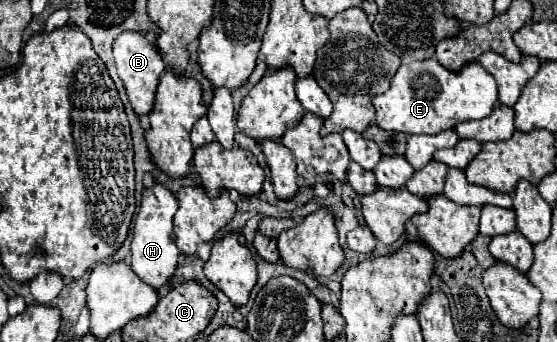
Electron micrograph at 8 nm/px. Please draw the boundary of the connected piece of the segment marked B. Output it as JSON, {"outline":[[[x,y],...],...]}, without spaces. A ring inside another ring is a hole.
{"outline":[[[124,31],[122,35],[118,35],[118,39],[114,41],[114,61],[116,61],[116,69],[120,79],[124,81],[128,99],[134,107],[134,111],[138,115],[150,113],[154,107],[154,95],[156,95],[156,87],[158,87],[158,79],[166,69],[164,59],[160,57],[160,51],[154,43],[150,43],[144,35],[138,35],[134,31]]]}

